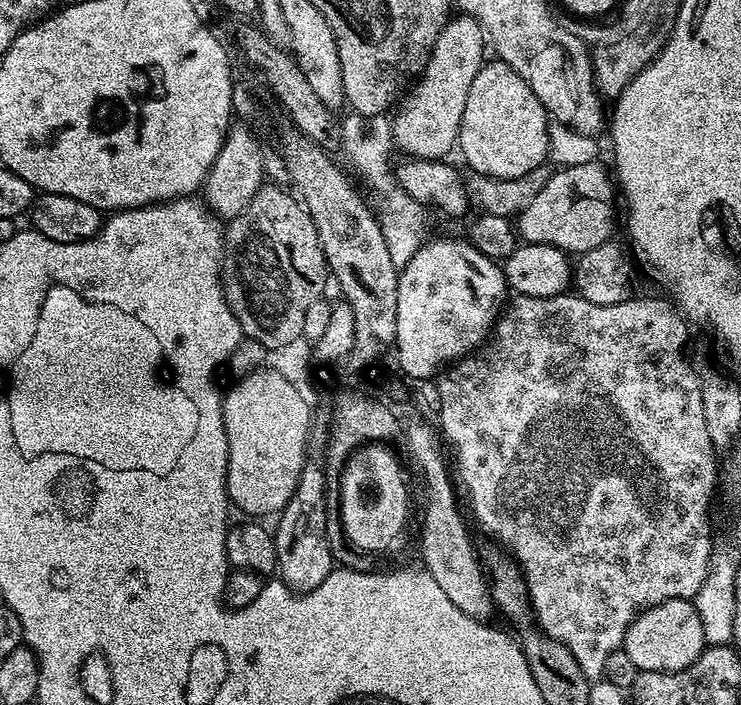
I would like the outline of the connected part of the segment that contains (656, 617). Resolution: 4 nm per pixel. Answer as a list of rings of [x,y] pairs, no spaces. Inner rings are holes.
[[[688,598],[667,600],[661,604],[656,604],[652,608],[645,608],[626,630],[622,645],[627,657],[642,672],[677,672],[693,664],[704,653],[705,647],[704,635],[702,634],[702,618],[698,618],[695,603]]]

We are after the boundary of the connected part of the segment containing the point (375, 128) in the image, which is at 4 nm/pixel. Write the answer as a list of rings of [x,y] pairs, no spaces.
[[[350,112],[347,115],[340,124],[340,150],[343,150],[361,180],[378,196],[376,204],[374,202],[377,220],[386,246],[389,247],[390,258],[396,269],[401,270],[426,242],[429,211],[425,205],[399,188],[396,182],[395,171],[389,158],[390,150],[393,151],[394,148],[391,119],[386,114],[364,116]]]

